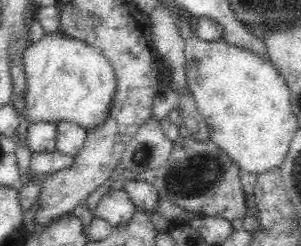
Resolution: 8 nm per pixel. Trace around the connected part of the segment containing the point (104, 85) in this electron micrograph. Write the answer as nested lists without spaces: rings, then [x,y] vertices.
[[[61,31],[45,32],[39,40],[26,46],[23,65],[27,90],[22,114],[28,126],[36,122],[71,121],[89,131],[101,124],[111,104],[117,79],[108,59],[98,48]]]

